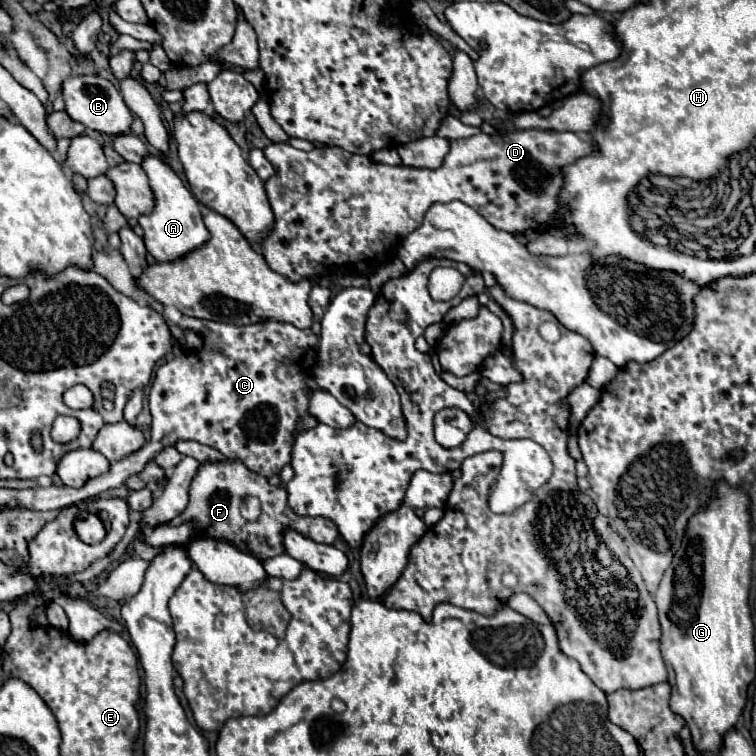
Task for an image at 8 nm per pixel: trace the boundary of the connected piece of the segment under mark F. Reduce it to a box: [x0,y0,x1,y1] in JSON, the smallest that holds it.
[169,460,337,560]

